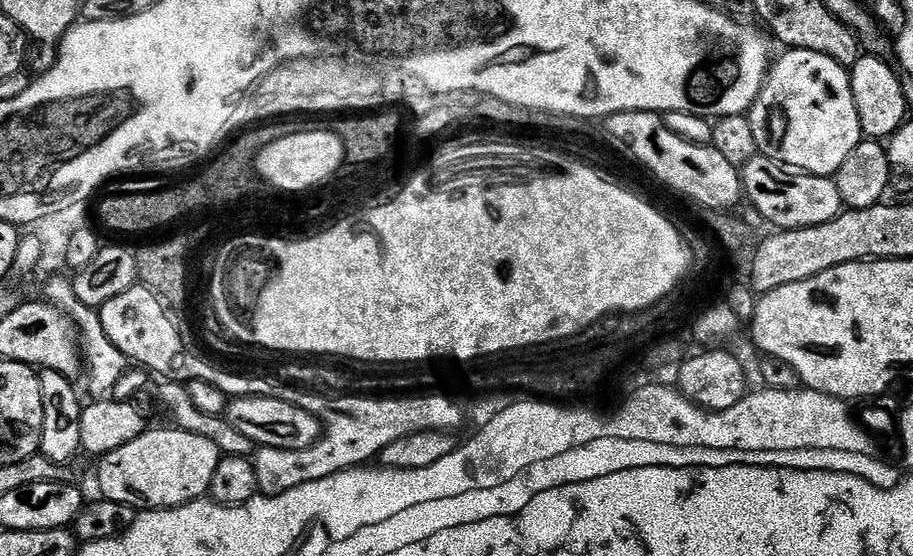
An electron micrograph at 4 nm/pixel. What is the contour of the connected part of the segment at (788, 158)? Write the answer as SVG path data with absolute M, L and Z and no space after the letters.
M794 48L783 53L785 56L771 65L768 79L764 81L758 98L747 113L753 128L757 153L768 156L797 172L808 172L811 176L835 177L836 172L850 158L862 139L858 106L854 106L854 90L849 69L834 62L826 54L814 50Z

